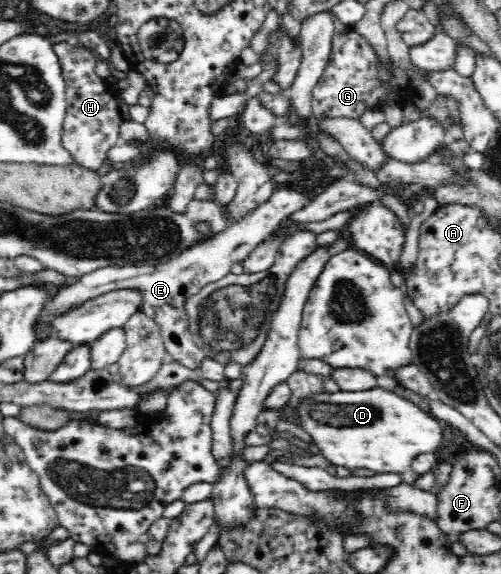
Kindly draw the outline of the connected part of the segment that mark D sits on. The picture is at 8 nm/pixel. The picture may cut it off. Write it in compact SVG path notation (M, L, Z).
M382 387L364 391L342 391L311 395L303 399L297 407L300 426L312 437L330 463L348 469L368 469L375 474L398 474L402 482L413 486L420 477L412 468L415 458L421 454L435 454L444 448L444 423L432 413L422 410L409 399L398 395L396 391Z

